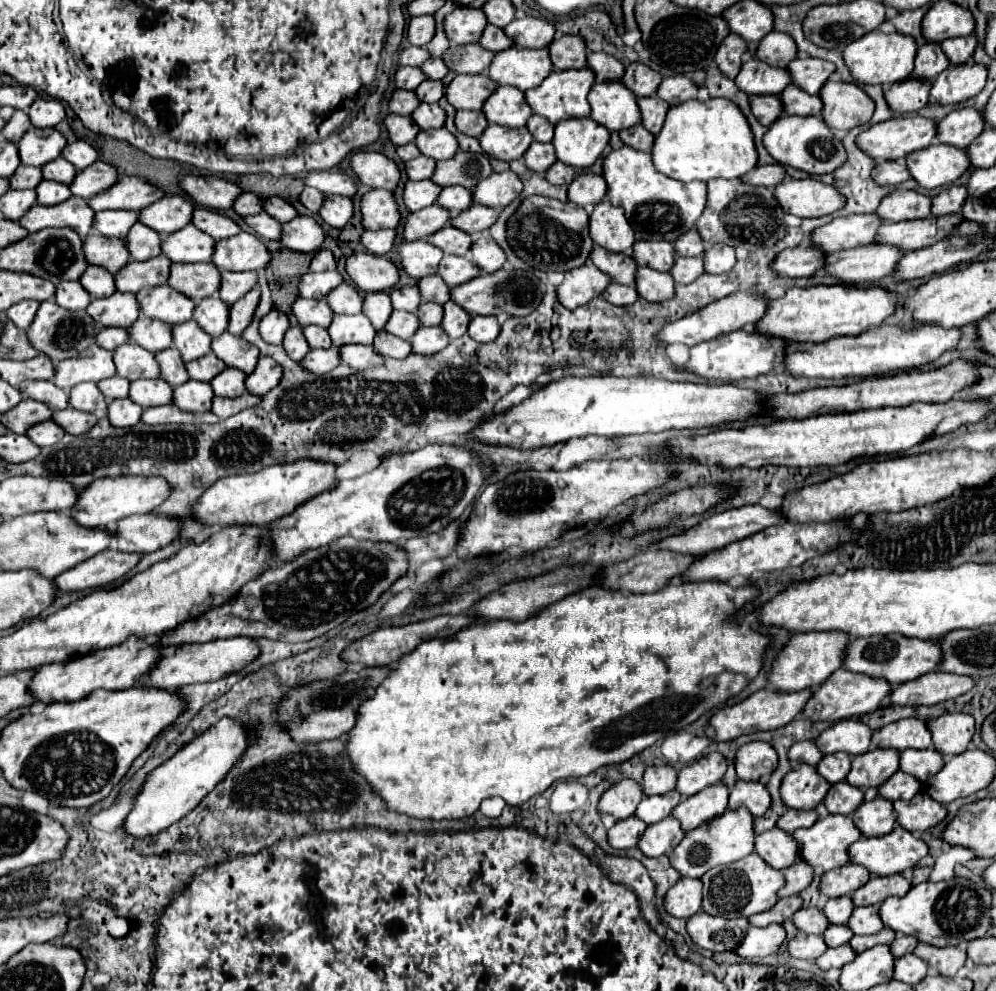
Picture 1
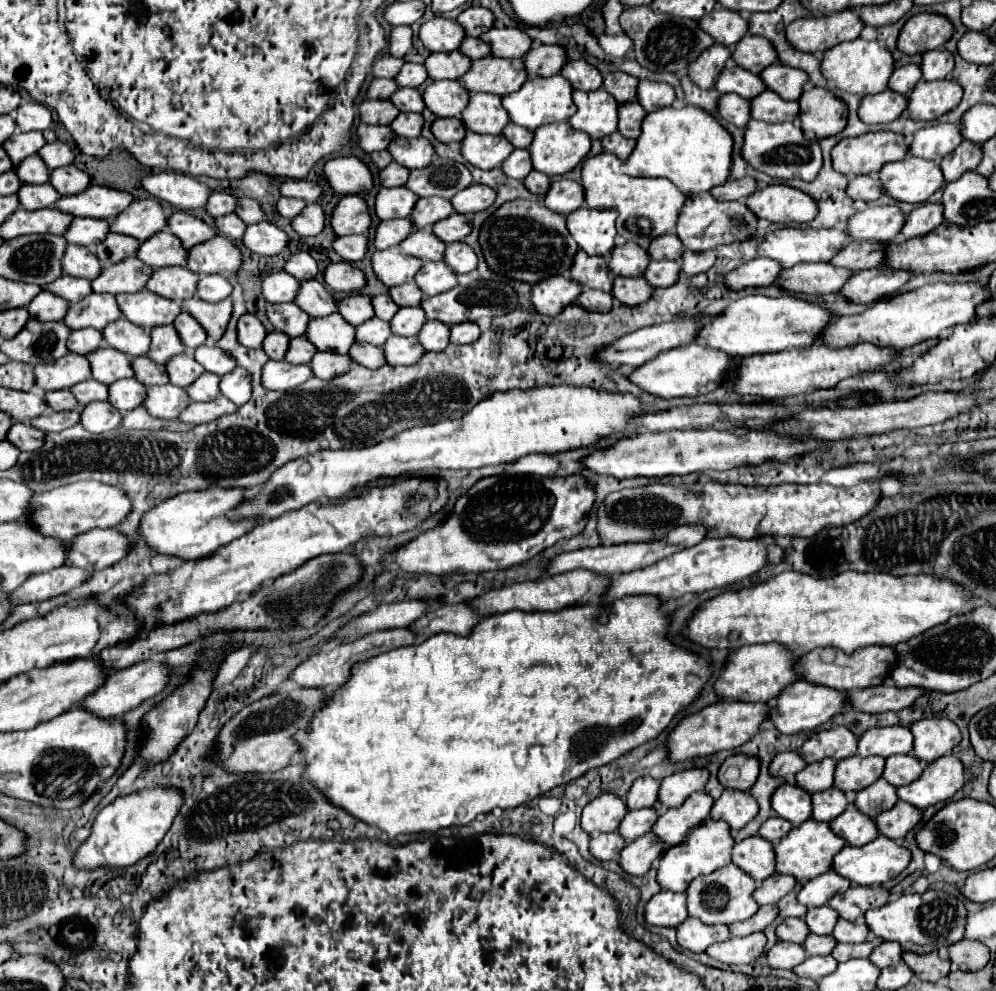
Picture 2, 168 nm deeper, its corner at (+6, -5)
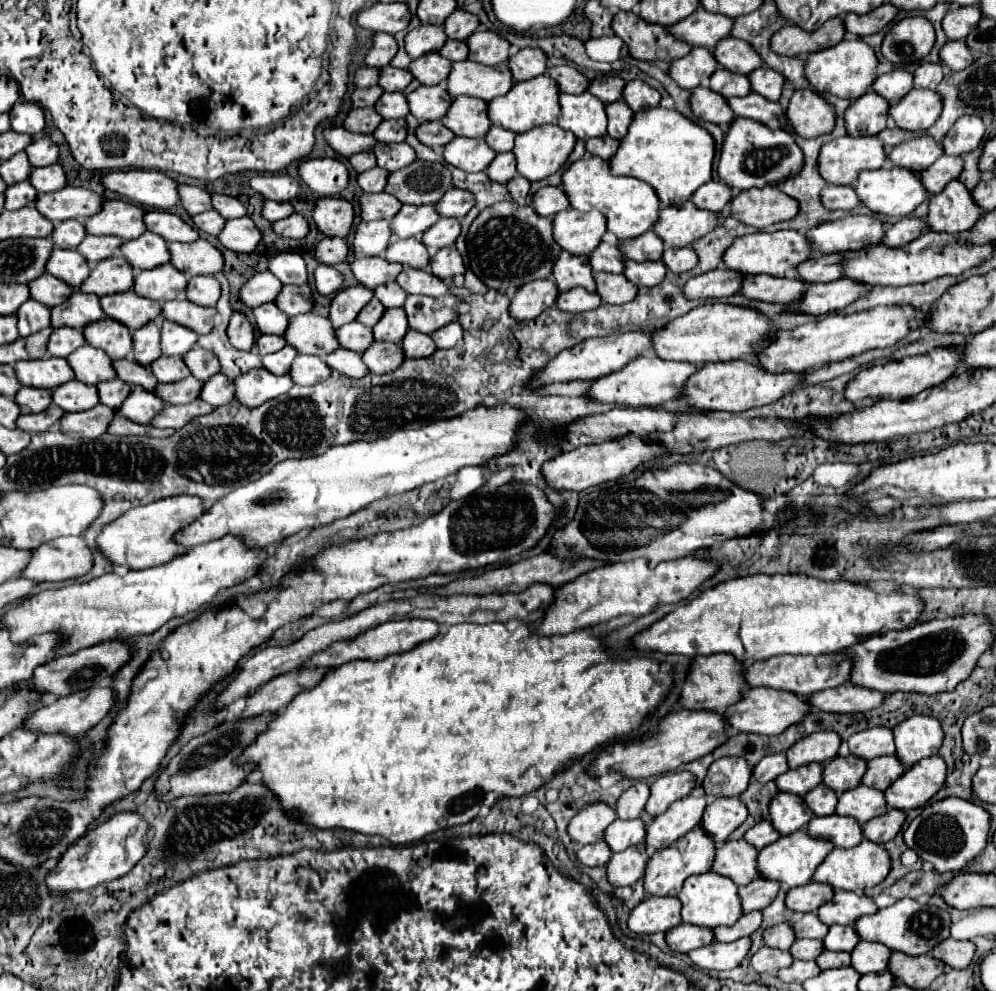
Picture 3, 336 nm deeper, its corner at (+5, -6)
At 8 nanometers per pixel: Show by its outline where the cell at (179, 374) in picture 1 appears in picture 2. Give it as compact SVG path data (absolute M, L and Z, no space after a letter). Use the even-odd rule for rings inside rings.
M138 356L138 358L132 358L132 370L134 370L134 378L144 384L144 386L150 386L150 384L166 384L168 382L168 374L166 374L166 368L156 364L156 362L150 362L148 356Z

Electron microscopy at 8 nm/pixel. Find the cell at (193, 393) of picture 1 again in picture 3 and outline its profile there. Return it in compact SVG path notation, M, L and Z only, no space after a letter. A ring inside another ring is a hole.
M133 387L125 403L121 405L121 415L127 415L127 419L135 423L149 425L151 419L161 413L165 407L165 401L157 397L153 391L145 391L143 387Z

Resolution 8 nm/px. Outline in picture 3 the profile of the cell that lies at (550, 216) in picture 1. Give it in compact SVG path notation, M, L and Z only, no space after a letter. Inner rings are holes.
M501 201L481 211L471 223L467 235L469 265L491 289L521 287L527 281L547 279L561 253L553 239L553 217L541 217L533 207L521 207L515 201Z

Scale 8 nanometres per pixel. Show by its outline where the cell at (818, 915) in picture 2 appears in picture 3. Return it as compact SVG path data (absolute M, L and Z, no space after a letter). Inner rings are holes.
M805 913L799 923L793 925L797 937L807 937L807 939L823 939L829 931L829 925L825 925L817 913Z

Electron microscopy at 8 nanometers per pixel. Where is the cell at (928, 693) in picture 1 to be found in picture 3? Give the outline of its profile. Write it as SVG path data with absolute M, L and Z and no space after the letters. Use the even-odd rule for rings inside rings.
M845 683L829 691L819 691L817 695L809 697L811 707L827 713L863 713L875 707L881 707L887 695L865 689L855 683Z

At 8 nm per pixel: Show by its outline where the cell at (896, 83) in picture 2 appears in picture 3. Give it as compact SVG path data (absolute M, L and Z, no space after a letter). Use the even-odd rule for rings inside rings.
M895 67L893 71L879 75L873 83L873 91L883 95L891 103L903 99L911 89L913 89L913 75L901 67Z

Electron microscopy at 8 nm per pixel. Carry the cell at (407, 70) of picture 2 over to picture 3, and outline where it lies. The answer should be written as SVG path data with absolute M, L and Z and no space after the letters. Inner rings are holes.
M383 67L379 85L385 91L403 91L413 81L413 75L407 69L395 69L395 67Z

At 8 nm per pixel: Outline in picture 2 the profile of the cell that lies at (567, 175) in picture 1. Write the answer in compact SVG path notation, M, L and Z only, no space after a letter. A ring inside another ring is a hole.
M532 170L524 180L524 186L532 192L532 194L546 194L548 186L550 186L550 178L546 174L540 174L536 170Z

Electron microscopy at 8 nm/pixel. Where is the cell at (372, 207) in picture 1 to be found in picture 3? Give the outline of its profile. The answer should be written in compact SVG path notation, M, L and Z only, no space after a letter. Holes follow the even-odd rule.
M325 197L317 201L313 209L313 221L317 223L319 231L325 235L339 235L347 237L351 233L355 219L353 205L343 197Z

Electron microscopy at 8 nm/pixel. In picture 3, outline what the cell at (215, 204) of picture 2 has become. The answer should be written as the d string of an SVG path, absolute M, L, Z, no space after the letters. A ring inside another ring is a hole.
M181 185L181 205L187 209L189 215L199 215L203 211L211 211L211 193L201 187Z

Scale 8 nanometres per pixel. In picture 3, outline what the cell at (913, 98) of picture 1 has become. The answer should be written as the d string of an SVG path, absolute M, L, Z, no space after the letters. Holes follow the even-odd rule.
M875 91L865 93L857 99L845 113L845 125L851 137L859 135L877 135L887 127L891 103L877 95Z

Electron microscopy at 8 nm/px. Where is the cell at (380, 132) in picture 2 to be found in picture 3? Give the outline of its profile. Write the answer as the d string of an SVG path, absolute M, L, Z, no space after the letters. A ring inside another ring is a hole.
M331 127L325 131L325 137L327 137L327 143L343 157L371 151L377 143L377 139L371 133L355 133L345 127Z

